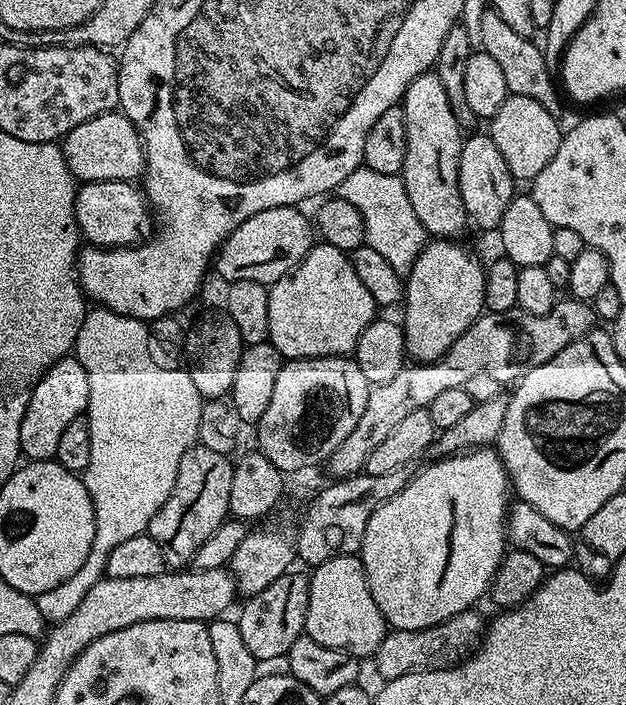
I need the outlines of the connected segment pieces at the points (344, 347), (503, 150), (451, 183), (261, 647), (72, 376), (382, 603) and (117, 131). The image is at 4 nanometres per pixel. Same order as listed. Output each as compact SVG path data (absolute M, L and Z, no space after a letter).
M317 243L302 258L294 270L290 270L268 289L270 294L270 334L268 339L288 360L309 360L315 356L348 356L355 353L356 343L366 326L377 319L378 306L362 286L362 278L354 274L349 253L334 246Z
M509 94L506 102L498 106L498 114L490 118L490 135L502 158L506 158L506 166L513 181L530 182L538 174L542 174L542 170L549 164L550 158L554 158L560 145L560 122L557 116L550 114L550 110L546 110L546 106L542 106L542 102L534 102L534 98Z
M435 71L423 72L421 76L414 78L414 82L410 82L402 107L406 118L406 158L399 177L406 186L406 198L410 198L410 206L414 206L414 214L418 214L418 222L422 222L429 237L460 238L464 227L469 227L470 224L466 206L462 206L462 194L458 186L458 162L464 140L462 129L452 109L452 100L446 98L446 90Z
M289 570L282 578L270 582L266 590L247 597L243 601L244 609L238 615L238 623L250 654L254 654L257 661L279 655L287 656L290 646L294 646L296 639L304 635L306 606L309 602L308 576L299 576L296 570Z
M72 354L54 362L44 371L30 394L20 431L21 453L29 461L55 460L62 433L70 422L81 419L87 413L89 398L90 381L86 378L86 370L82 370L82 362L78 362Z
M491 447L478 448L471 452L462 452L454 456L445 456L437 459L436 464L429 468L424 468L420 473L413 475L408 484L394 498L390 498L386 503L379 504L366 526L364 535L364 545L359 550L359 557L364 561L366 578L370 586L370 594L374 602L378 602L378 610L382 610L385 621L396 630L422 630L423 628L433 628L435 624L446 622L458 614L467 612L477 607L476 603L480 599L489 595L492 587L492 579L496 576L496 571L504 560L506 551L506 521L510 511L510 481L508 472L504 464L500 461L499 455Z
M113 110L98 114L82 126L74 126L62 141L66 166L77 181L126 180L136 182L144 175L144 141L140 132L125 116L123 111Z

